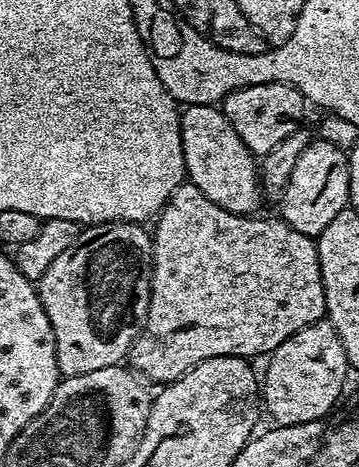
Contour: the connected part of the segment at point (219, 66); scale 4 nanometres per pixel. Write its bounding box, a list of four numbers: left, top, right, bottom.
[147,41,283,107]

